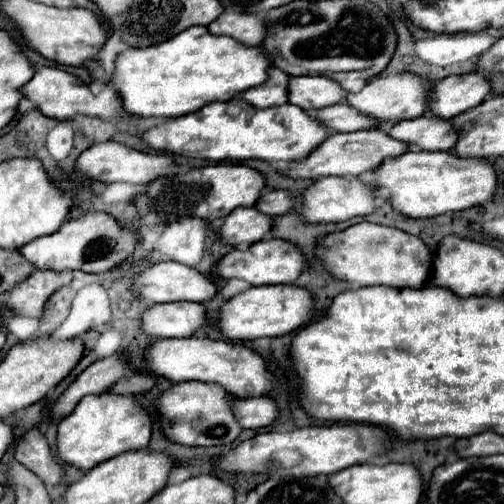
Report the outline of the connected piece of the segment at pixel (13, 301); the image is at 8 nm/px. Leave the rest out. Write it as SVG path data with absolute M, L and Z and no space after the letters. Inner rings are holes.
M36 269L26 281L22 281L18 287L8 291L8 307L16 309L18 315L24 317L36 317L40 319L44 313L44 305L48 303L48 297L72 279L72 271L40 271Z

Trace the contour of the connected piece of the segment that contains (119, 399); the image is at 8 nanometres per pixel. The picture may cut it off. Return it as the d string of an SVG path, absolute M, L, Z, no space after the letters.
M88 395L58 425L58 459L88 471L124 451L146 449L152 437L152 425L154 417L136 395Z

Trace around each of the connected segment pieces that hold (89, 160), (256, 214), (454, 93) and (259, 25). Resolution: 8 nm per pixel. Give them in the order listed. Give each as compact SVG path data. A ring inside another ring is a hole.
M106 141L106 143L96 143L90 149L86 149L78 161L76 161L78 171L82 171L84 175L104 181L104 183L114 183L114 181L126 181L126 183L138 183L138 185L148 185L160 177L168 177L174 175L174 157L172 155L164 155L164 153L144 153L132 147L126 147L122 143L116 141Z
M238 207L230 215L226 215L226 221L220 229L220 237L228 245L244 247L268 237L272 227L274 219L264 217L264 213L260 213L256 207Z
M480 73L450 75L430 91L430 109L428 115L452 119L458 113L480 105L492 93L492 85Z
M222 13L208 31L214 35L230 35L244 45L260 45L264 41L264 21L254 13Z

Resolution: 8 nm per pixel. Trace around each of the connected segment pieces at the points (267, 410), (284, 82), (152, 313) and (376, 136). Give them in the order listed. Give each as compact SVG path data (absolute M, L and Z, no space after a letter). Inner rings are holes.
M252 397L234 401L236 417L242 429L260 429L274 423L280 415L278 403L270 397Z
M272 67L268 71L268 81L256 89L248 89L240 93L242 99L246 99L254 107L272 107L272 105L283 105L286 103L286 87L288 87L288 75L280 73L280 69Z
M160 303L142 317L142 327L154 337L192 337L208 325L208 313L202 303Z
M382 129L372 131L354 131L354 133L334 133L330 135L318 149L314 149L304 161L296 163L290 171L286 171L294 179L320 179L328 175L342 175L342 177L358 177L376 169L390 157L400 157L402 153L410 151L410 145L388 137Z

